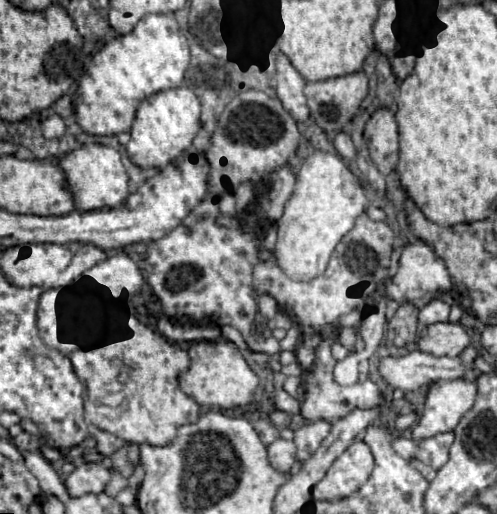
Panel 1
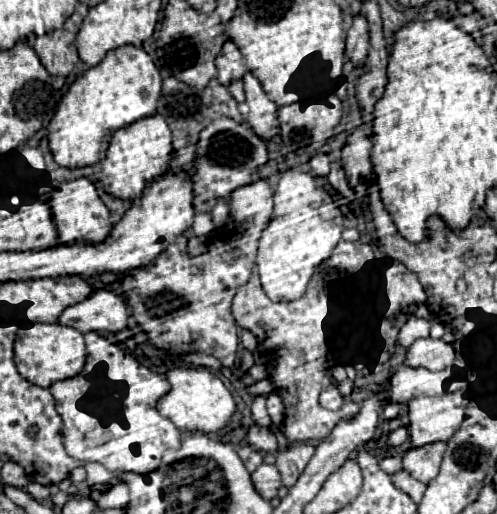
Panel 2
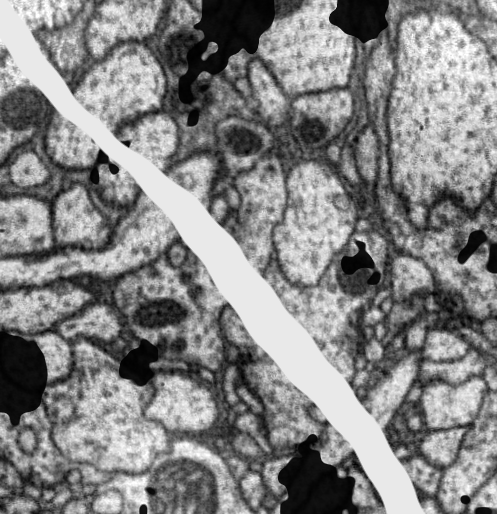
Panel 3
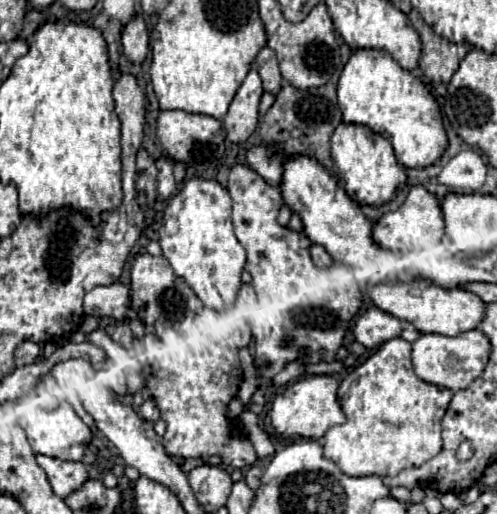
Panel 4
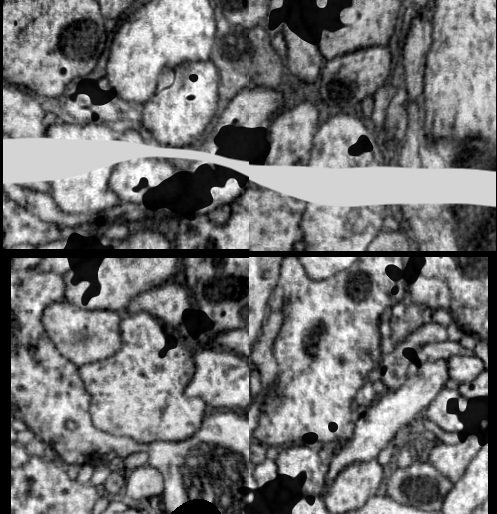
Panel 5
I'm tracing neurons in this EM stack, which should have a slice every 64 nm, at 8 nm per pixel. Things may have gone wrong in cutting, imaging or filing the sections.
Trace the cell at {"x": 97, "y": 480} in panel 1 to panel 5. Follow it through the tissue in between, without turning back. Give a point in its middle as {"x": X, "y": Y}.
{"x": 114, "y": 484}

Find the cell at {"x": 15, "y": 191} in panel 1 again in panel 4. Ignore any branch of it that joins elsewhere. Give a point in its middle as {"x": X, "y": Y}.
{"x": 472, "y": 225}

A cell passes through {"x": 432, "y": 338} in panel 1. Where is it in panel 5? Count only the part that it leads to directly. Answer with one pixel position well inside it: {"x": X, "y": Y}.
{"x": 461, "y": 369}

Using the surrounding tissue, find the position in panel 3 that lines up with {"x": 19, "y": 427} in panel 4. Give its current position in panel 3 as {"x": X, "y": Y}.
{"x": 487, "y": 396}

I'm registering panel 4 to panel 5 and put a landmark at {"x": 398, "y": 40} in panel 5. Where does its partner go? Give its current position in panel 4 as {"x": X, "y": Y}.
{"x": 148, "y": 107}

